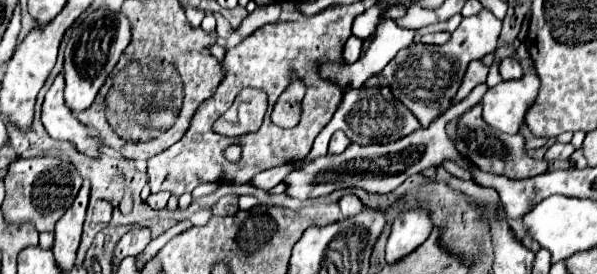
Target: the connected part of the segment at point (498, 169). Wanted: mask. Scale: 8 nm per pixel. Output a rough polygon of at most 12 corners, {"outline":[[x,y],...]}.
{"outline":[[481,105],[461,117],[455,147],[509,179],[547,173],[523,135],[491,129]]}

